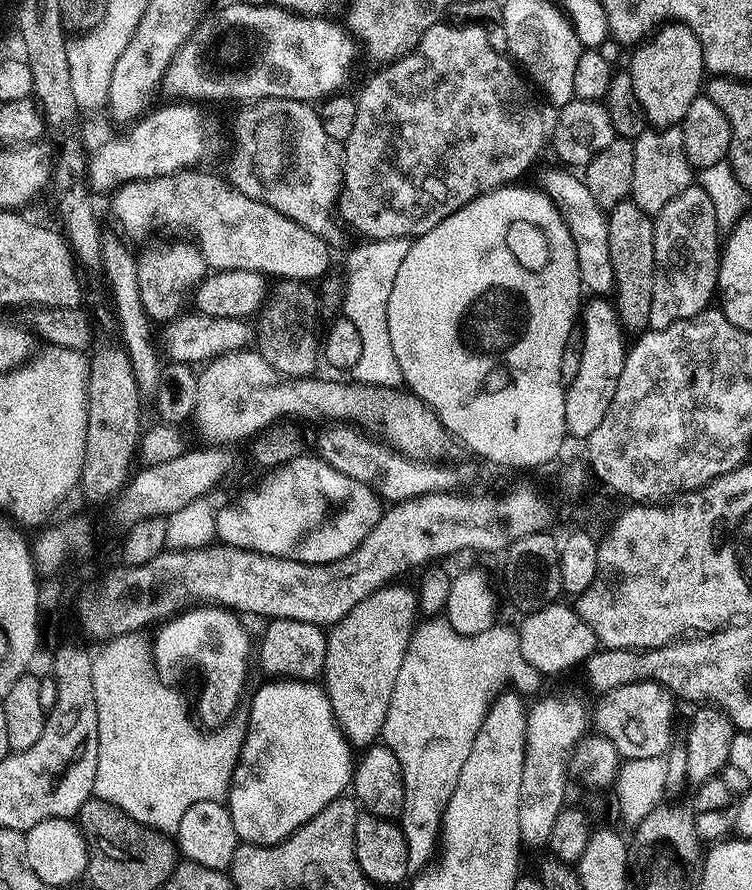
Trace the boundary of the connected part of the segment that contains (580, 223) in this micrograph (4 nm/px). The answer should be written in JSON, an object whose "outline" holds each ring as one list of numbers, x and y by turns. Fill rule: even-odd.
{"outline":[[564,166,548,168,540,176,538,187,540,191,548,195,560,212,560,217,566,222,570,234,574,238,574,246,578,254,578,270,580,271,580,283,585,289,588,288,592,294,608,294,613,291,616,279,616,270,612,266,614,249,612,240,608,237,610,231,610,220,606,218,605,209,594,202,594,194,584,185,583,179,576,176,575,171]]}

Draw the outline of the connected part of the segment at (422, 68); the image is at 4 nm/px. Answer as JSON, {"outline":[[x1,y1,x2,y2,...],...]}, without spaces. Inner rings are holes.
{"outline":[[441,22,426,30,426,34,419,40,418,46,412,52,385,65,378,74,374,75,361,90,360,96,355,97,356,117,354,130,350,130,350,138,343,141,344,154,344,182,338,201,338,212,354,228,361,228,365,237,373,240,399,240,401,238,415,238,428,232,438,222,450,218,450,214,457,212,462,206,469,204,487,192,496,188,511,185,536,159,540,156,544,144,550,140,550,116,544,113,546,104,538,95,537,89,521,72,521,69,489,40,480,25,453,25]]}

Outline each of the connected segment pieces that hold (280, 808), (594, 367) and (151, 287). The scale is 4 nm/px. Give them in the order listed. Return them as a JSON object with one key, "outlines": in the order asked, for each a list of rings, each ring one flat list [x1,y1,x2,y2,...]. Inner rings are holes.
{"outlines":[[[272,678,267,682,269,684,262,685,252,696,240,762,232,775,232,787,226,801,236,839,246,844,277,844,297,832,314,818,314,814,345,795,354,771,353,749,341,732,334,730,332,707,323,687,307,680]],[[592,298,582,308,582,331,584,345,582,346,582,363,578,366,578,374,567,385,564,397,566,398,566,426,568,436,587,438,597,428,598,422,606,418,606,410,610,410,610,402,614,402,614,390,618,390,618,378,622,378,622,366,626,355,626,333,620,327,620,315,616,312,616,305,608,298]],[[162,242,158,244,150,245,143,253,140,252,137,255,137,274,139,292,141,294,141,302,143,308,147,313,149,319,162,320,161,322,169,321,177,315,178,309,184,298,184,294,188,293,199,284,207,275,208,267,204,259,204,256,199,248,199,245,188,242,172,242,170,244,164,244]]]}

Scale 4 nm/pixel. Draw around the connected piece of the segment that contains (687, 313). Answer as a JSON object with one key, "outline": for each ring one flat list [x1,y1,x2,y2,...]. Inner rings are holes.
{"outline":[[699,186,682,190,661,212,655,213,654,271,648,328,666,330,679,320,688,320,705,311,718,292,722,230,716,225,710,194]]}

